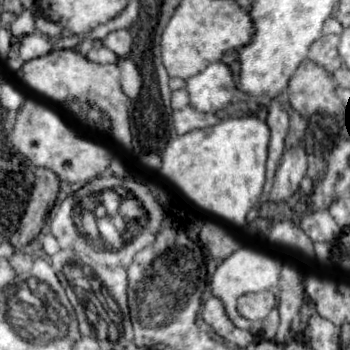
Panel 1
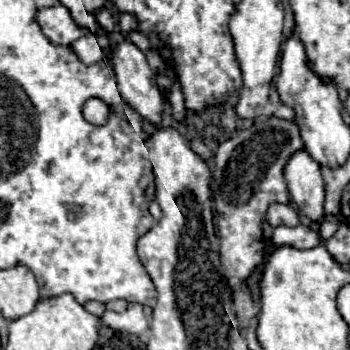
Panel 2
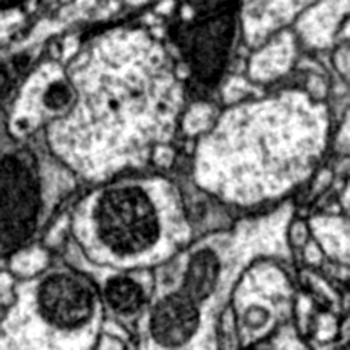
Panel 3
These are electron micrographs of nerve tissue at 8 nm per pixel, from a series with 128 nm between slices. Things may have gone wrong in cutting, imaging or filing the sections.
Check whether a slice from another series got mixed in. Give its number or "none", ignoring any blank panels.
2

